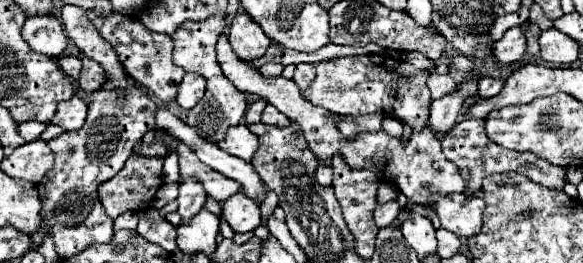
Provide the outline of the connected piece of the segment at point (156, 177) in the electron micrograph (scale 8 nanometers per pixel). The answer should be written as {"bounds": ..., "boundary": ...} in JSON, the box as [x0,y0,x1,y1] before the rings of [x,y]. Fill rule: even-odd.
{"bounds":[97,151,163,219],"boundary":[[[135,151],[131,153],[131,157],[127,159],[127,163],[123,165],[123,169],[111,177],[109,181],[101,183],[97,193],[99,193],[99,201],[105,209],[105,213],[115,219],[117,215],[125,213],[125,211],[143,211],[151,205],[157,189],[161,187],[161,169],[163,169],[163,157],[145,157],[145,155],[137,155]]]}

